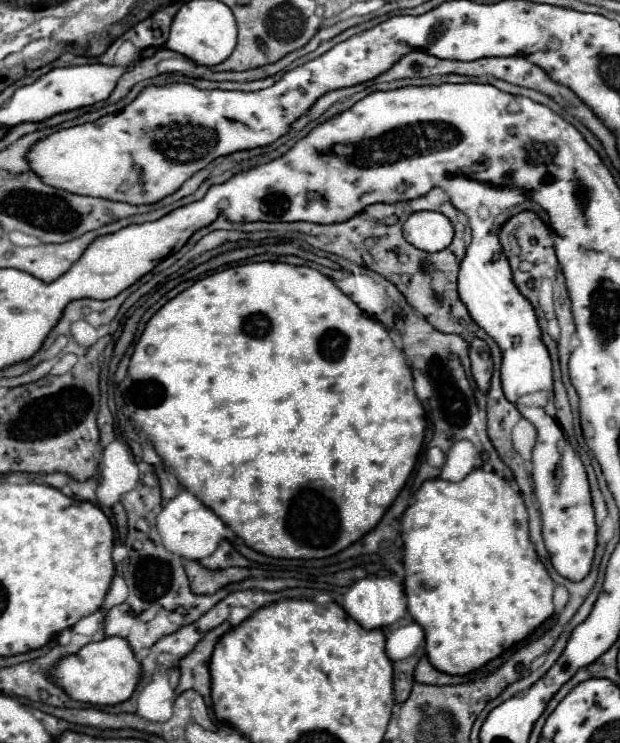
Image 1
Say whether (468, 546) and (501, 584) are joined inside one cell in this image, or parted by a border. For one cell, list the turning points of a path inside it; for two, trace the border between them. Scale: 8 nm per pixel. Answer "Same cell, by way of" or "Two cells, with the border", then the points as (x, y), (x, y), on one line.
Same cell, by way of (488, 564)

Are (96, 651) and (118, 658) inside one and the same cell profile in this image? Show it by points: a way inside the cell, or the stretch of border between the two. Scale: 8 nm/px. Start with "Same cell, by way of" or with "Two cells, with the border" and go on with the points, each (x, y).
Same cell, by way of (113, 652)

